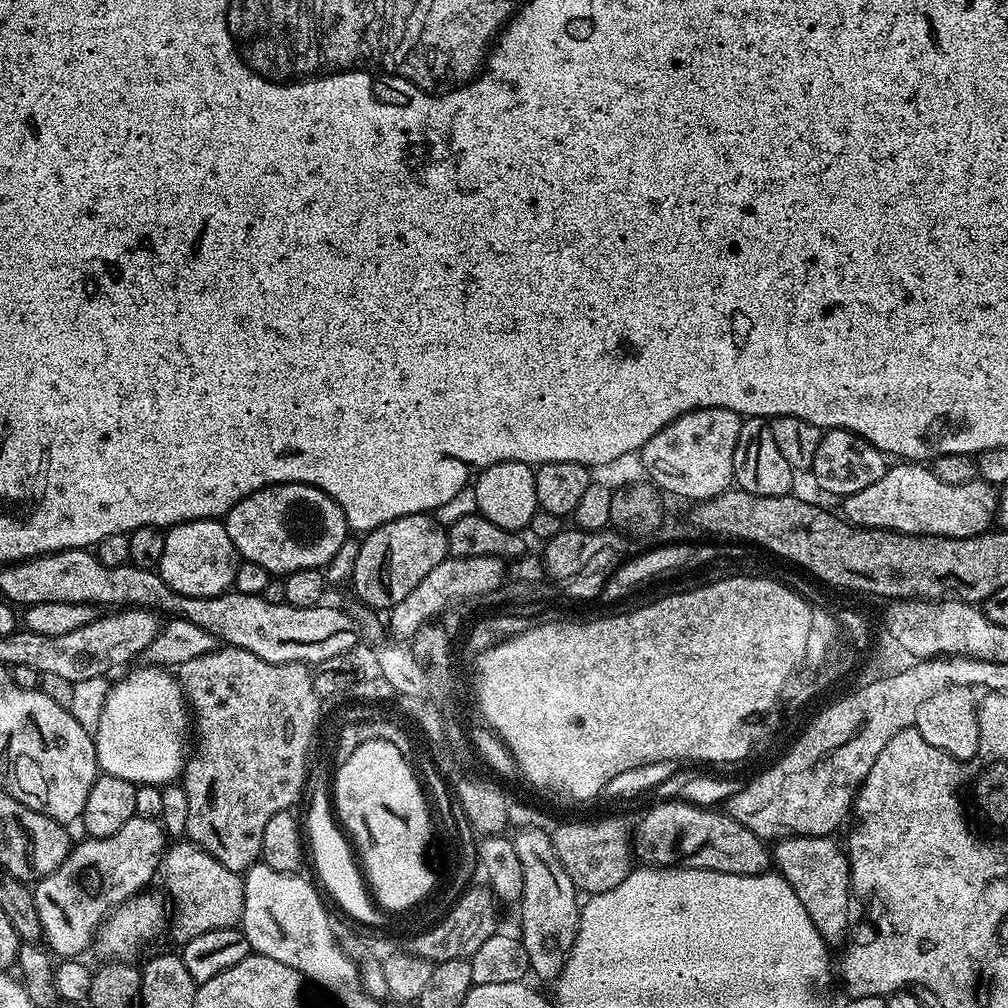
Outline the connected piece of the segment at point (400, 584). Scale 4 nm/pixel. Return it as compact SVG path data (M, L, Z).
M419 512L394 518L394 522L378 526L360 540L350 584L356 587L356 596L362 603L391 610L438 566L438 562L448 557L448 533L431 515Z

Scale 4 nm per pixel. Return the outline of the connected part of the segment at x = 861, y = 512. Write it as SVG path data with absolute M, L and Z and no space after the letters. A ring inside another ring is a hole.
M896 462L874 486L843 497L842 516L847 523L861 528L881 528L904 532L907 536L949 536L966 538L989 531L996 512L997 489L979 478L962 486L950 486L920 462Z

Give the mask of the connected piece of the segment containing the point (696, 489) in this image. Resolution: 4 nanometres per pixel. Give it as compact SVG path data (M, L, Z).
M699 408L682 414L677 420L658 430L658 434L654 434L654 438L647 440L640 449L638 459L644 463L644 468L648 471L647 479L657 489L665 493L673 492L676 496L685 496L686 499L692 500L691 502L713 500L718 494L729 491L734 484L734 446L738 446L741 423L740 413L725 408Z

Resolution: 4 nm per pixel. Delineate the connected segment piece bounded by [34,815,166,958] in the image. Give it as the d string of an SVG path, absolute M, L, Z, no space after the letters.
M134 815L118 834L110 834L106 838L84 838L77 843L68 857L46 878L35 881L34 895L36 909L40 919L40 930L43 939L48 939L47 947L60 958L80 958L92 944L92 935L101 931L102 925L113 910L120 907L130 897L143 893L144 888L159 873L160 862L166 851L166 833L159 820L150 820Z

